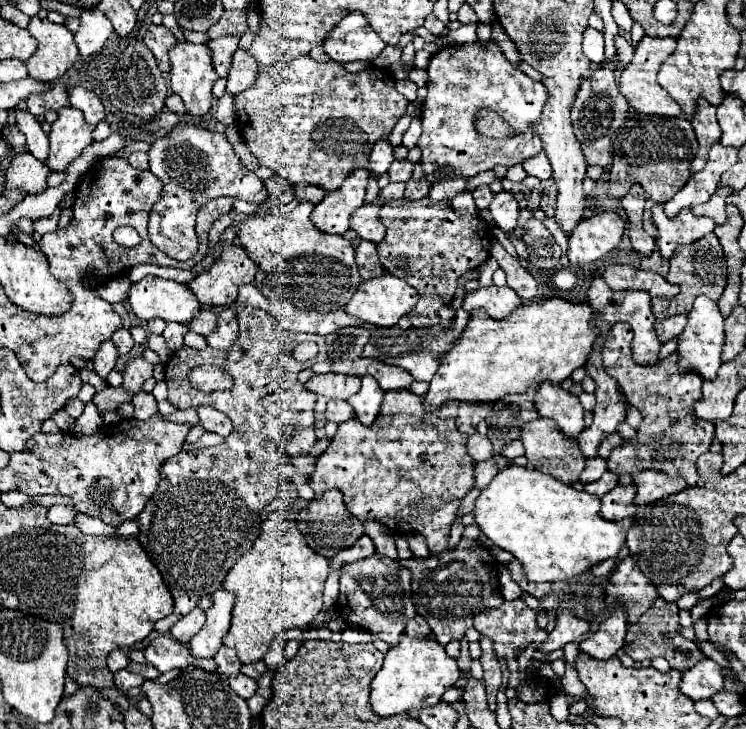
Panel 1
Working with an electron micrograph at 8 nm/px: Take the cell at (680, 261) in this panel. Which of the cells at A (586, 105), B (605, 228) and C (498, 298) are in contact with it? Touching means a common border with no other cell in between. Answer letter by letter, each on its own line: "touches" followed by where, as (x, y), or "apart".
A: apart
B: apart
C: apart

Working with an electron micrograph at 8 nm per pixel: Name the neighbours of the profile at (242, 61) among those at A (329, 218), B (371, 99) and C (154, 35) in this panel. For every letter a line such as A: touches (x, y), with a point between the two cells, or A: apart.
A: apart
B: touches (247, 87)
C: apart

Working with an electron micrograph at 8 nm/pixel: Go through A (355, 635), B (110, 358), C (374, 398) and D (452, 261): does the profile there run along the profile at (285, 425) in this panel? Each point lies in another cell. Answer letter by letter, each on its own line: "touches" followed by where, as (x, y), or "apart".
A: apart
B: apart
C: apart
D: apart

